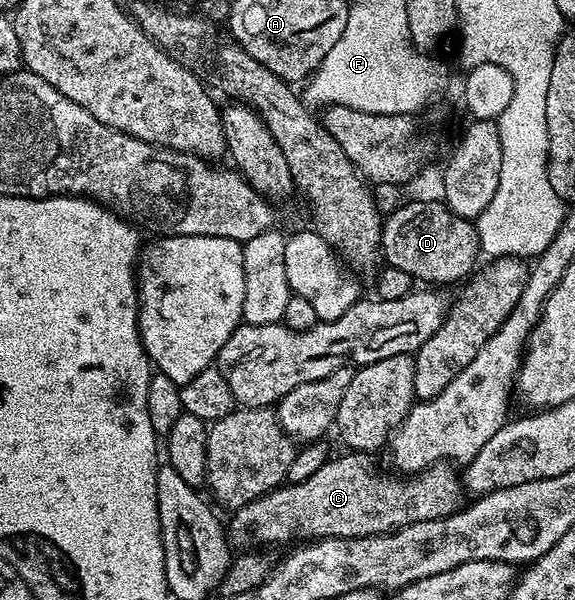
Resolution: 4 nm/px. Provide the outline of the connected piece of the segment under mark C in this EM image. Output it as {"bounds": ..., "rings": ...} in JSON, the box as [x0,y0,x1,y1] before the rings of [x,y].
{"bounds":[227,452,463,548],"rings":[[[345,452],[342,458],[330,457],[328,462],[315,472],[315,476],[307,476],[302,482],[289,482],[273,489],[261,498],[248,502],[235,510],[230,522],[227,522],[227,537],[234,547],[269,548],[280,542],[289,542],[292,538],[301,540],[320,540],[322,538],[369,538],[372,534],[392,534],[416,522],[426,522],[436,518],[446,518],[448,514],[456,514],[462,509],[463,478],[457,474],[448,461],[436,462],[426,470],[417,474],[398,476],[396,473],[384,474],[377,470],[370,455],[365,452]]]}

